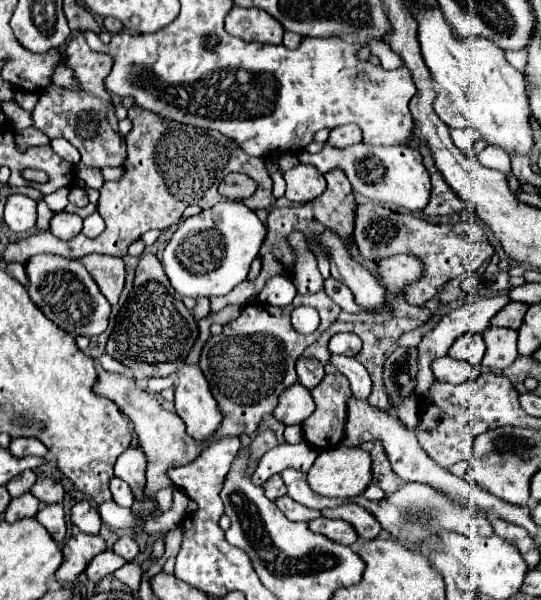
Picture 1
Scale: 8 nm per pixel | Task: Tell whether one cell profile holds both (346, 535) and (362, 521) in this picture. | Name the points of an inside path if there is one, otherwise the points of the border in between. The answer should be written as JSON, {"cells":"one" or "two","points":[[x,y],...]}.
{"cells":"two","points":[[321,515],[329,519],[345,520],[354,528],[359,537]]}

